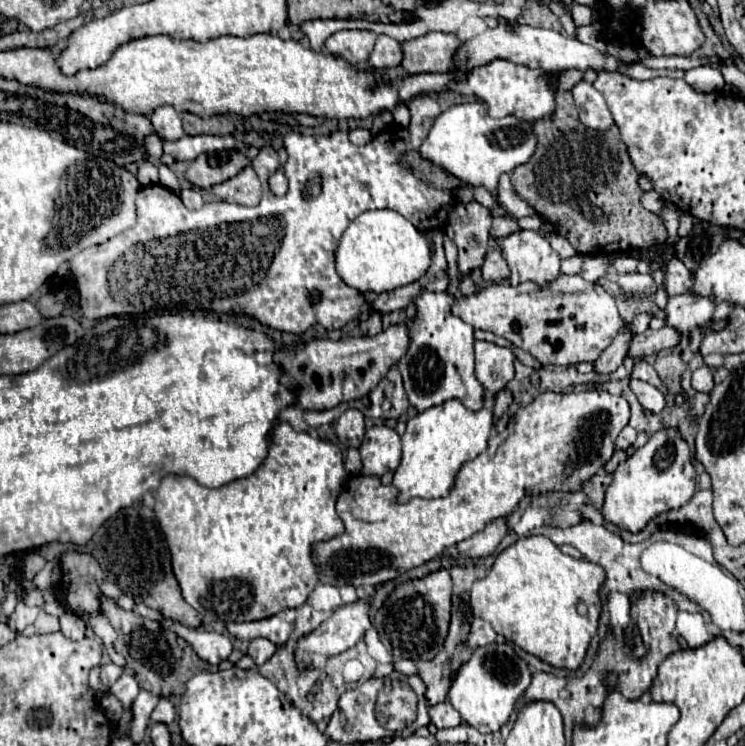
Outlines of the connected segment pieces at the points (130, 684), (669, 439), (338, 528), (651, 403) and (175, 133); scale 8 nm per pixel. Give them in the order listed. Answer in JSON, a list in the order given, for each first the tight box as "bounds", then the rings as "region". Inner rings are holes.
[{"bounds":[111,674,139,710],"region":[[[123,674],[113,686],[111,686],[111,694],[123,704],[123,710],[131,710],[133,700],[139,694],[139,684],[131,674]]]},{"bounds":[601,428,695,534],"region":[[[663,428],[657,434],[653,434],[643,448],[635,450],[635,454],[627,458],[627,462],[619,464],[619,468],[613,474],[613,482],[605,492],[601,514],[617,528],[637,534],[659,514],[667,510],[677,510],[679,506],[687,504],[693,494],[695,494],[695,466],[691,464],[689,446],[679,436],[677,430]]]},{"bounds":[155,422,349,622],"region":[[[279,422],[271,434],[271,450],[265,458],[265,462],[261,464],[261,468],[257,472],[253,472],[251,476],[247,478],[241,478],[241,480],[235,480],[227,486],[221,486],[221,488],[205,488],[201,486],[199,482],[195,482],[193,478],[187,478],[187,476],[165,476],[161,480],[161,486],[155,494],[155,516],[161,524],[163,520],[163,532],[167,536],[167,544],[169,544],[169,550],[171,550],[171,562],[173,562],[173,572],[175,572],[175,578],[179,580],[179,586],[183,590],[183,598],[189,606],[193,606],[197,612],[201,614],[209,614],[211,620],[215,618],[217,622],[255,622],[255,620],[263,620],[263,618],[269,618],[277,612],[283,612],[283,610],[291,610],[291,608],[299,608],[307,602],[307,598],[311,596],[313,588],[317,586],[319,582],[319,566],[315,566],[313,562],[313,546],[317,542],[325,542],[325,540],[331,540],[339,534],[343,534],[343,522],[341,518],[337,516],[337,510],[335,510],[335,502],[343,490],[343,484],[345,480],[349,478],[349,474],[345,472],[343,468],[343,456],[341,456],[341,450],[331,444],[331,442],[325,442],[321,438],[315,438],[307,432],[295,432],[287,422]]]},{"bounds":[635,382,667,412],"region":[[[643,382],[643,386],[641,386],[641,392],[639,394],[635,394],[637,398],[639,398],[639,404],[645,408],[645,410],[651,410],[651,412],[661,412],[661,410],[665,410],[665,406],[667,406],[667,400],[665,400],[665,396],[655,388],[655,386],[651,386],[651,384],[647,384],[647,382]],[[647,388],[651,390],[651,400],[647,400],[647,394],[643,394],[643,392],[647,392]]]},{"bounds":[151,106,185,140],"region":[[[159,106],[151,116],[153,128],[163,140],[179,140],[185,136],[181,126],[181,114],[171,106]]]}]

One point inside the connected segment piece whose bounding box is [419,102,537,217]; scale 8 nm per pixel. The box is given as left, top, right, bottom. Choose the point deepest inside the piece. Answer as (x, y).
(465, 140)

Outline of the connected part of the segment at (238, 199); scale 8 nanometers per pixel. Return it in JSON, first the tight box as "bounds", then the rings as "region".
{"bounds":[213,166,261,206],"region":[[[247,166],[235,178],[215,184],[213,192],[225,202],[235,202],[235,204],[243,204],[243,206],[257,206],[261,200],[261,182],[259,182],[255,170],[251,166]]]}

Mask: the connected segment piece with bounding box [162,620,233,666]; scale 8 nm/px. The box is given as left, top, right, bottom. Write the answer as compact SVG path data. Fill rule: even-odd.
M162 622L163 629L171 630L179 636L183 636L191 646L193 650L197 652L197 656L213 666L221 664L223 660L229 658L231 650L233 650L233 644L227 636L219 634L219 632L199 632L199 630L189 630L189 628L173 622Z

